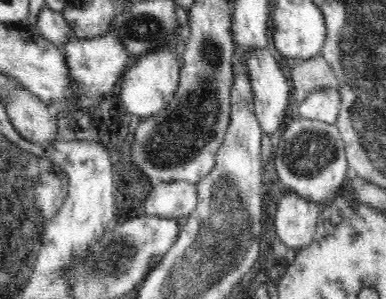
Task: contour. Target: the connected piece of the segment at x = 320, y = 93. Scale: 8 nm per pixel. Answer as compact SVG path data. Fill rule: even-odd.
M331 87L315 89L297 107L299 116L333 125L340 112L340 92Z

